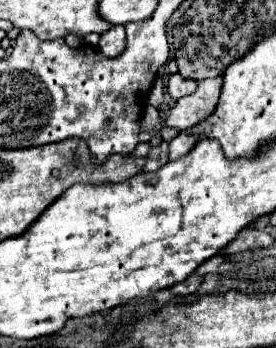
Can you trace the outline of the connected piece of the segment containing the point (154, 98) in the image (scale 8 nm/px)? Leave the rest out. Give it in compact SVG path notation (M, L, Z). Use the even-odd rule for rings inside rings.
M158 77L156 83L152 85L150 95L148 95L148 103L150 103L152 107L160 107L160 105L162 105L162 89L164 89L164 85L162 85L162 77Z

